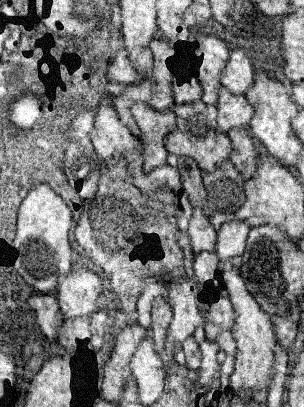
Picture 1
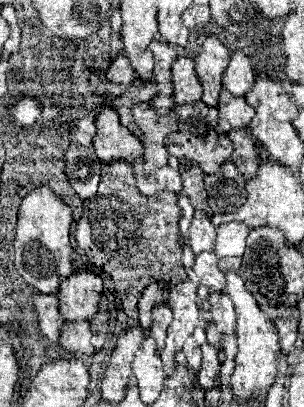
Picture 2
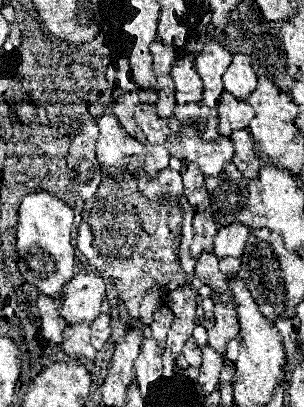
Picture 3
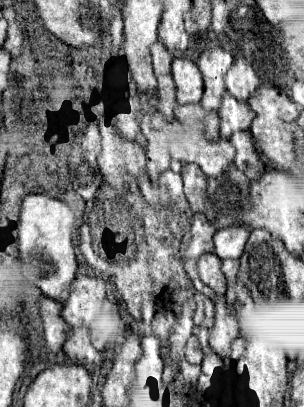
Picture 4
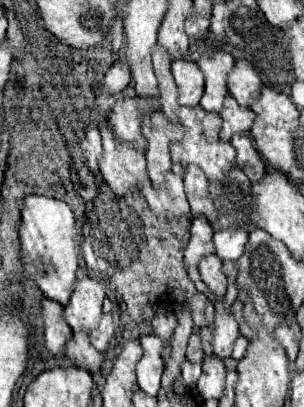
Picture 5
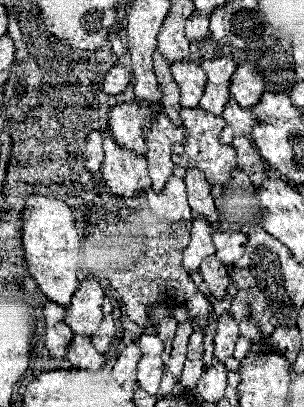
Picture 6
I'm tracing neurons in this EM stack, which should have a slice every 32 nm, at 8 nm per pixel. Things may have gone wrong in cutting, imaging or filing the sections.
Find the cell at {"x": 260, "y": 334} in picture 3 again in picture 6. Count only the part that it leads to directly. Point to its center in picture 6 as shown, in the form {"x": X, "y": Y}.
{"x": 264, "y": 390}

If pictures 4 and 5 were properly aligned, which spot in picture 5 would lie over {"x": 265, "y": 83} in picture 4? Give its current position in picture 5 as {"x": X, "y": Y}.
{"x": 265, "y": 83}

